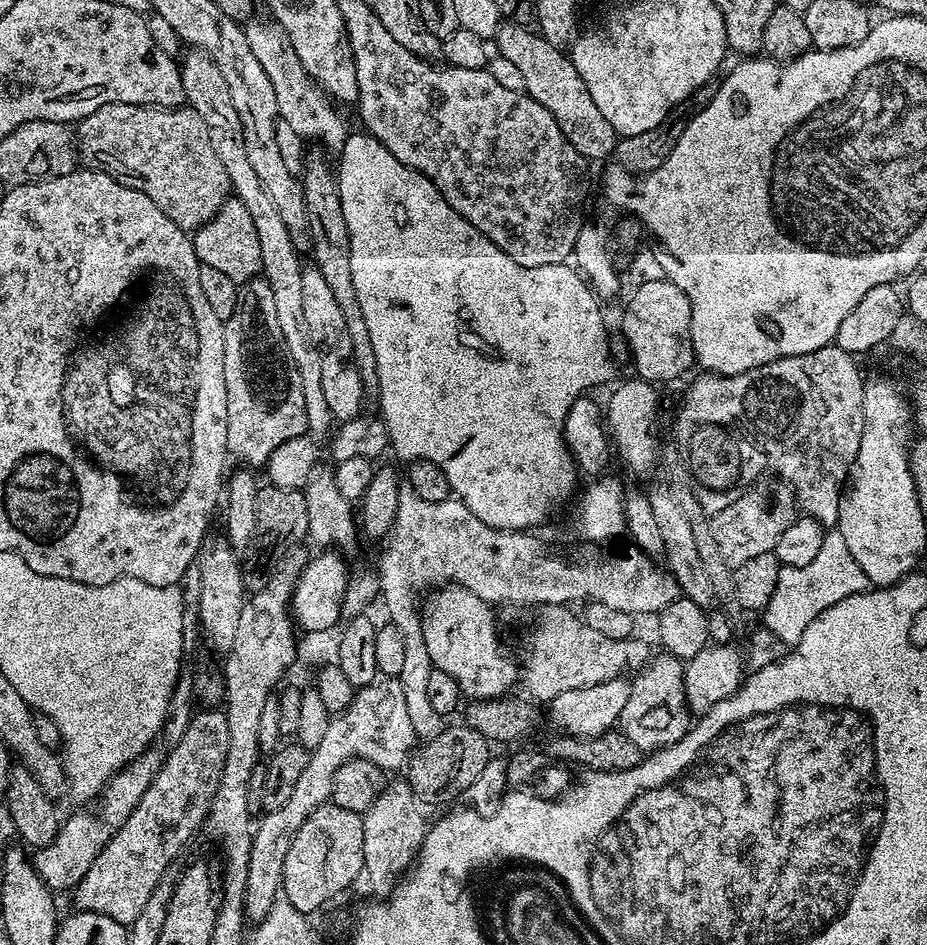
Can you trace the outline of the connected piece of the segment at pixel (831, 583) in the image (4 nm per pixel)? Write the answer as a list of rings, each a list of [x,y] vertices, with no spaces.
[[[829,529],[824,535],[822,549],[818,550],[817,557],[809,566],[781,565],[774,594],[762,612],[763,625],[781,643],[794,646],[814,618],[821,616],[826,609],[842,599],[867,591],[869,586],[865,571],[854,561],[840,530]]]

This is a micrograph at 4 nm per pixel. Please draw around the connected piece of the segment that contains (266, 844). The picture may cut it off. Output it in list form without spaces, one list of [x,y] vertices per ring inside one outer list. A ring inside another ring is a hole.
[[[380,678],[375,684],[359,689],[347,710],[329,719],[326,734],[322,734],[318,746],[311,749],[306,770],[302,770],[286,806],[268,812],[252,833],[250,866],[244,891],[244,914],[249,921],[266,919],[273,904],[277,903],[290,842],[298,834],[302,822],[308,820],[309,814],[331,801],[332,776],[338,768],[348,760],[365,760],[381,770],[403,769],[417,744],[418,737],[406,710],[406,694],[402,694],[402,686],[396,678]]]

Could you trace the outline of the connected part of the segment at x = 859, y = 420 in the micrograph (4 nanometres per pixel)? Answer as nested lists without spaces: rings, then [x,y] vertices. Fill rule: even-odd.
[[[831,343],[822,350],[787,356],[737,376],[700,374],[689,386],[676,420],[674,444],[688,466],[698,502],[709,517],[726,510],[726,506],[734,506],[763,472],[773,468],[789,484],[785,485],[794,493],[803,515],[825,526],[835,525],[840,497],[856,463],[864,425],[866,380],[860,377],[860,368],[852,360],[853,353]]]

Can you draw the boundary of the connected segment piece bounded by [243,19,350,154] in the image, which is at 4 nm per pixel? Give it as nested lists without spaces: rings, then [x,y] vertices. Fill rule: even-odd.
[[[255,20],[243,25],[244,34],[254,58],[258,58],[259,65],[262,66],[262,70],[266,70],[266,75],[274,86],[279,119],[286,126],[291,126],[294,134],[301,136],[305,142],[317,140],[321,144],[321,149],[329,148],[332,154],[339,154],[344,149],[344,143],[348,141],[350,129],[344,125],[343,118],[332,109],[333,103],[308,76],[283,29],[272,22],[263,24],[262,21]]]

